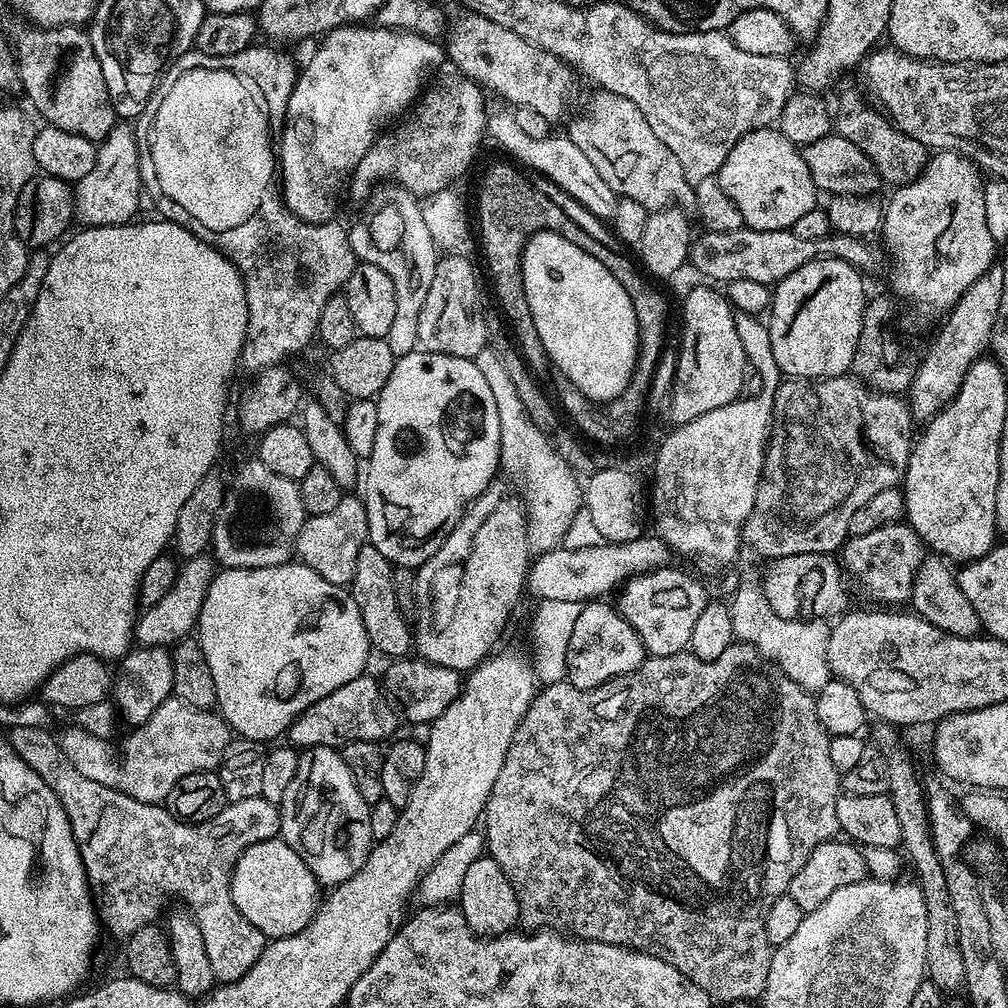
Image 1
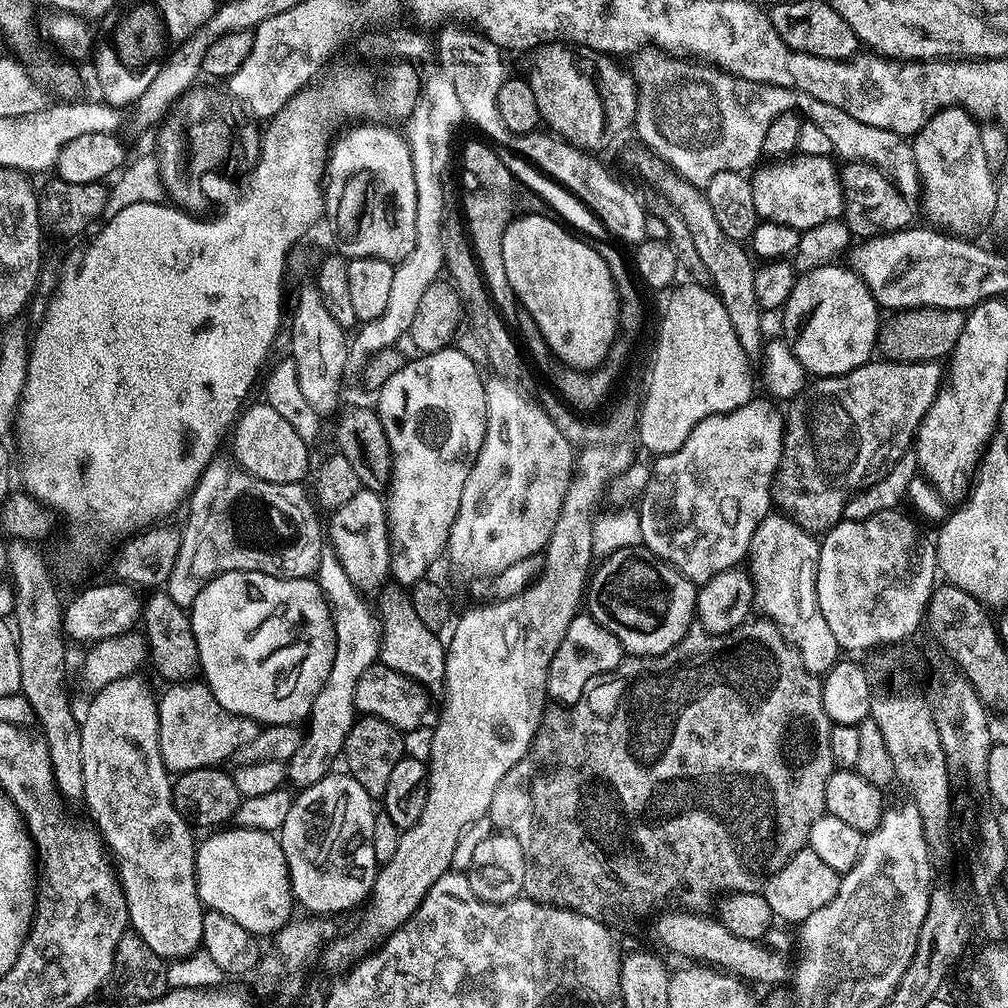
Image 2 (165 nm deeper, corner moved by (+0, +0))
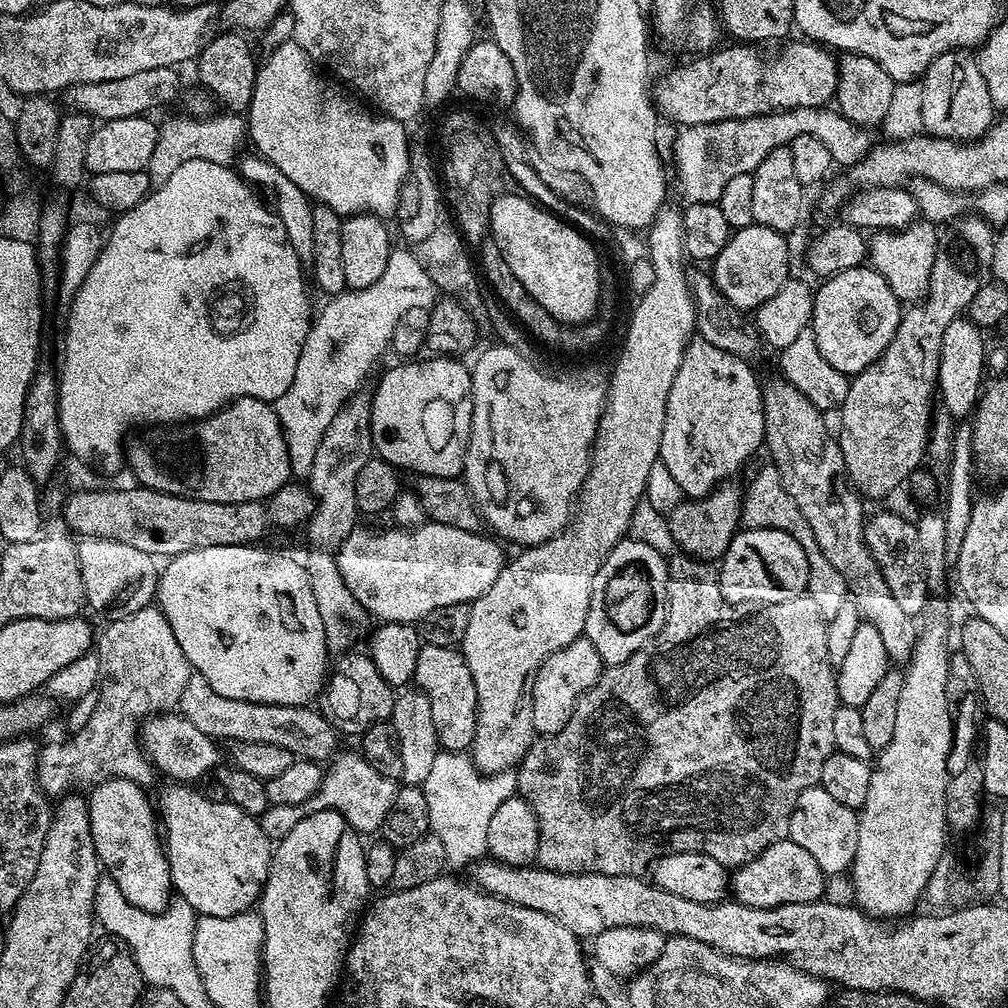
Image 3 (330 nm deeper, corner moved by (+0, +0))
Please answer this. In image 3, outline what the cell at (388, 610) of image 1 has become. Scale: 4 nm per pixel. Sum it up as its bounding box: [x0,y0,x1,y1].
[414,644,478,753]

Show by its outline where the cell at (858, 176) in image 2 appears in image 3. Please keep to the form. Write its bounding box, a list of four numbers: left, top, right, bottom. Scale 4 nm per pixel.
[869,220,938,302]

